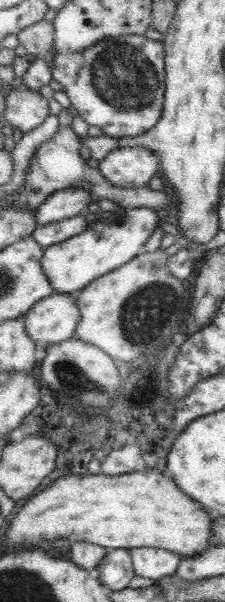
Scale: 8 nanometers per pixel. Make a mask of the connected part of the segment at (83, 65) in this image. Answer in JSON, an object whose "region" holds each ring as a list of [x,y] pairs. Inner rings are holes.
{"region":[[[134,33],[103,38],[89,49],[56,54],[52,78],[63,85],[71,106],[89,125],[97,125],[113,138],[137,137],[161,117],[166,90],[164,57],[161,40]]]}

